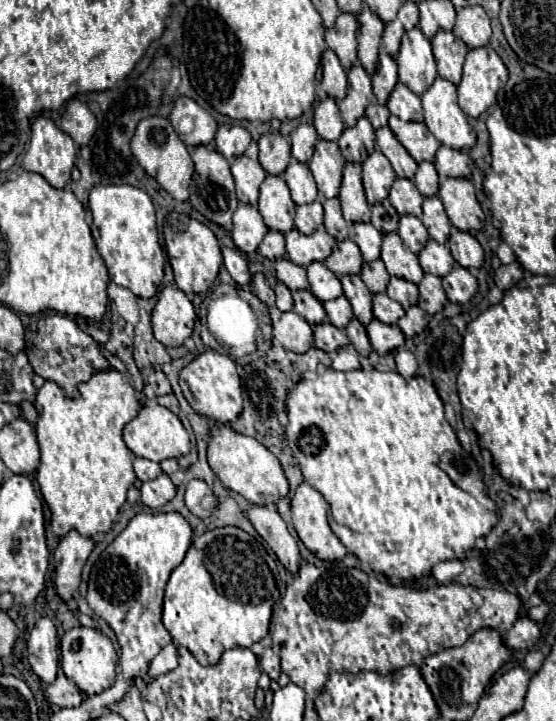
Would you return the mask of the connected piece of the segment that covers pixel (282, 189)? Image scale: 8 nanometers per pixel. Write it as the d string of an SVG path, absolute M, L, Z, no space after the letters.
M268 175L260 185L258 211L264 217L268 229L286 233L294 227L294 201L288 191L288 185L280 175Z

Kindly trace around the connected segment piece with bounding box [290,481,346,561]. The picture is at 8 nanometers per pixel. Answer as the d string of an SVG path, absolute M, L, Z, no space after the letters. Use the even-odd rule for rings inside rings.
M306 481L296 487L290 509L294 529L308 551L312 551L322 561L334 561L346 555L346 547L328 527L326 499Z

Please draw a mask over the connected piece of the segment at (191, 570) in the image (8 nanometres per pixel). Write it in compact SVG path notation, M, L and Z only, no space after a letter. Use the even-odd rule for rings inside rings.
M220 527L220 529L206 531L202 537L196 537L192 541L184 561L172 571L170 581L166 585L162 623L172 635L172 641L176 645L186 647L200 665L216 665L226 649L250 647L252 643L264 639L268 633L272 605L276 599L280 599L280 593L276 587L274 575L264 561L266 550L277 562L278 569L284 569L284 567L257 532L256 537L251 536L238 527Z

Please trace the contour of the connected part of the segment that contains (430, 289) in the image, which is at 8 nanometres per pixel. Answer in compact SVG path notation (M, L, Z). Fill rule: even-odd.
M424 275L424 279L418 283L418 291L420 291L420 301L418 307L422 307L424 311L428 311L430 315L442 311L446 299L446 293L442 289L442 279L438 275Z

